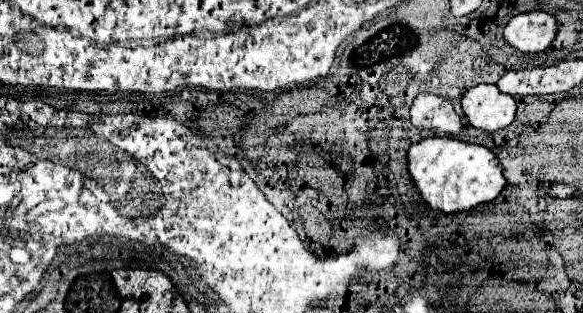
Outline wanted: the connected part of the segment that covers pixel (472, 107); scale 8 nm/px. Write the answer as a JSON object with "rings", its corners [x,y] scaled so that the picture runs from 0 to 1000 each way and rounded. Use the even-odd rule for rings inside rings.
{"rings":[[[835,265],[801,284],[791,335],[804,399],[839,425],[870,406],[880,387],[887,348],[887,329],[877,304],[866,304],[852,284],[852,272]]]}

